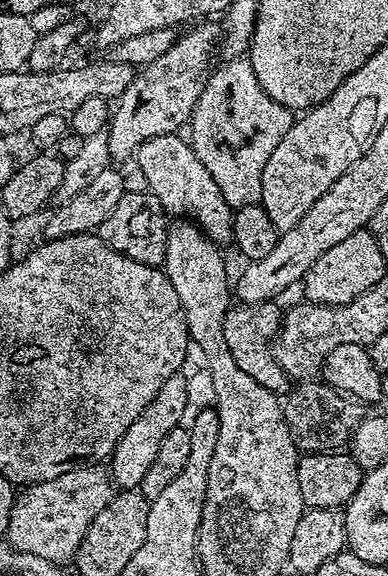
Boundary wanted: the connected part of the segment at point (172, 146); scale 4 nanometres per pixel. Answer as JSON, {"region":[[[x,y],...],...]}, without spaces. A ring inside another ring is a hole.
{"region":[[[165,133],[148,139],[137,151],[136,168],[144,171],[148,192],[160,199],[171,218],[189,219],[215,243],[233,242],[235,210],[230,208],[208,167],[196,159],[196,151],[185,136]]]}

